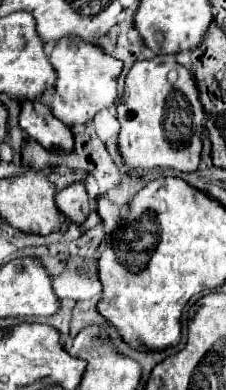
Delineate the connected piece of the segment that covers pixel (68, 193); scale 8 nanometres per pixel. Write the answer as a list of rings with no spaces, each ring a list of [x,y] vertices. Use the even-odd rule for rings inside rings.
[[[76,182],[60,190],[56,194],[56,206],[64,214],[64,218],[68,218],[70,222],[84,224],[84,220],[90,214],[90,200],[84,184]]]

